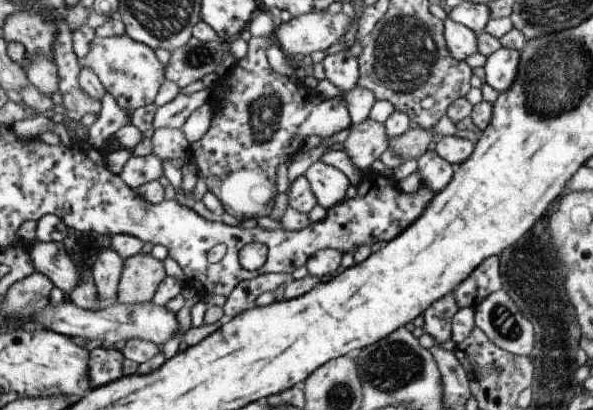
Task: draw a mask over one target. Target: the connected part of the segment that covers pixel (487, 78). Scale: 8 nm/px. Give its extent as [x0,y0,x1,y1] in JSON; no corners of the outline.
[483,47,519,94]

